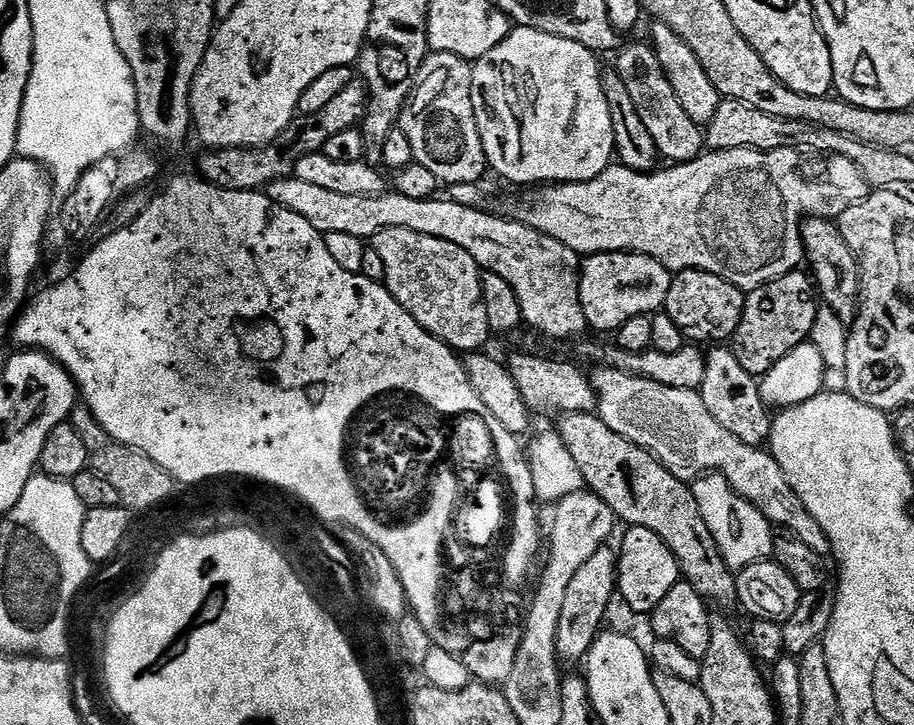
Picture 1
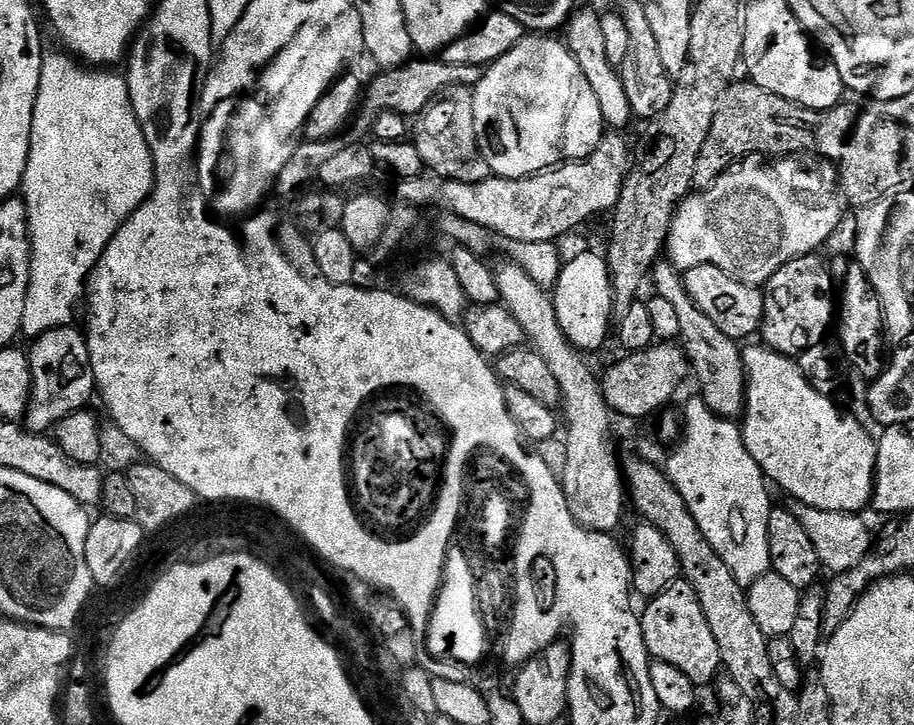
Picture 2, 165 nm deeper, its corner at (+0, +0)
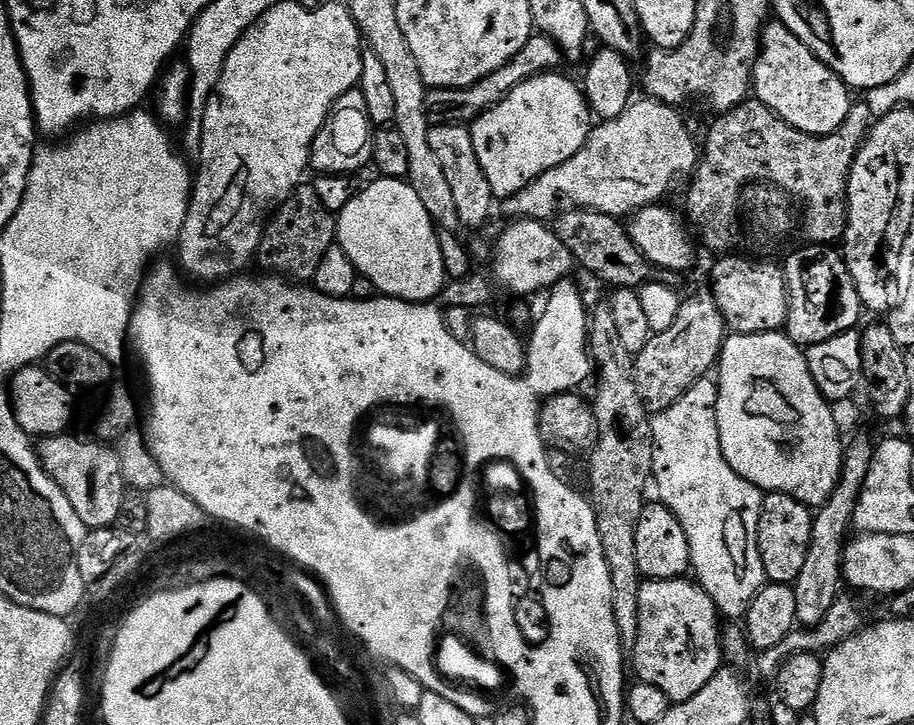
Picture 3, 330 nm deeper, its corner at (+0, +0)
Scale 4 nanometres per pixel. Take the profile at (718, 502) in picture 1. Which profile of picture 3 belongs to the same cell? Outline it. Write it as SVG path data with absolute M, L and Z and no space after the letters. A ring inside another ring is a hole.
M715 379L699 380L694 382L694 386L690 386L690 390L686 390L686 394L682 394L682 398L678 398L678 402L674 402L674 406L651 417L654 434L652 480L654 492L656 488L657 494L660 495L657 496L659 503L665 504L686 530L686 538L690 542L691 571L700 587L706 589L717 609L725 617L740 618L747 613L750 602L766 583L758 546L758 522L764 496L760 489L739 476L722 454L716 417L719 393Z

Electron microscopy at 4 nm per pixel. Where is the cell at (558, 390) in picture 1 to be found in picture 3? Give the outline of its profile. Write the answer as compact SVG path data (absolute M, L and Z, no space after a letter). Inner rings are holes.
M711 291L696 292L689 300L687 297L680 305L674 326L655 333L634 357L640 397L649 409L658 413L674 406L674 402L694 386L694 382L705 379L711 373L708 371L717 367L725 339L724 315L720 313Z

